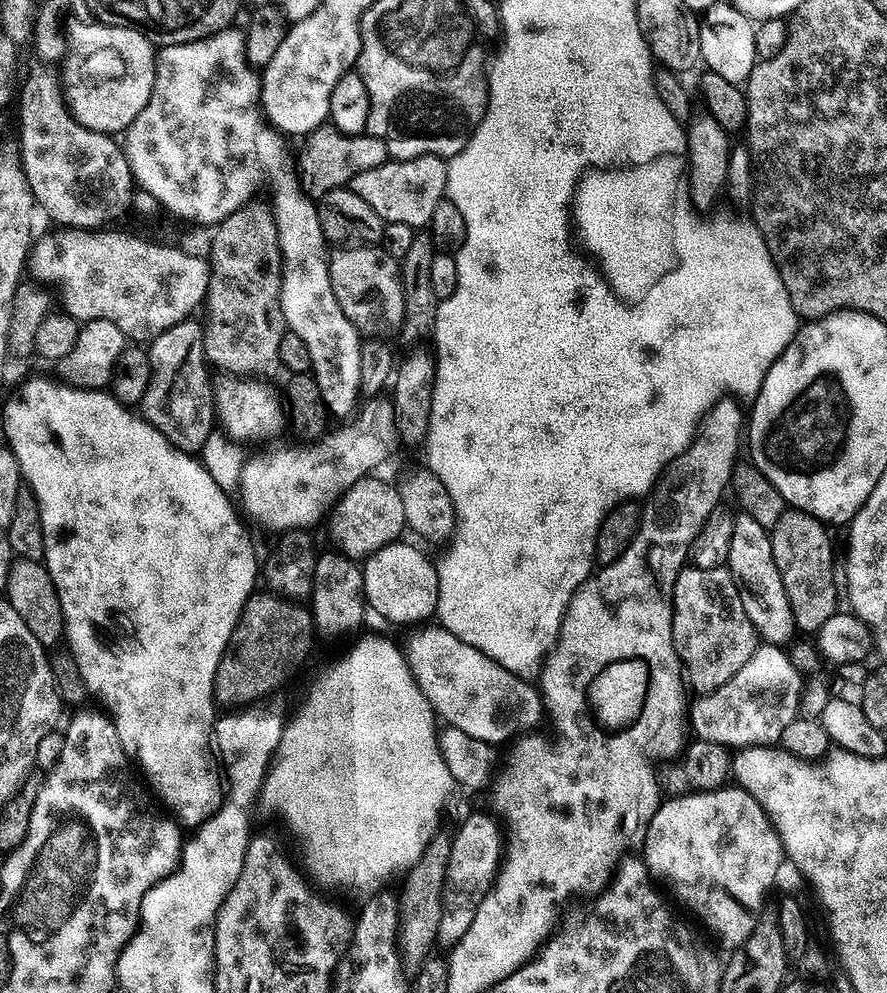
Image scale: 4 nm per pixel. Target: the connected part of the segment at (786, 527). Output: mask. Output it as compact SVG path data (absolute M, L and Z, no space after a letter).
M795 510L784 511L782 518L778 518L778 522L770 529L770 535L772 537L772 549L774 550L774 566L778 568L778 574L782 580L782 590L786 592L786 602L790 604L790 614L796 623L797 629L804 634L819 633L819 630L823 624L825 624L826 621L828 621L828 619L831 618L836 611L838 611L838 604L836 604L836 576L838 580L838 572L837 569L836 572L834 569L832 569L832 536L827 531L831 532L826 527L824 521L814 518L805 512L798 512Z

